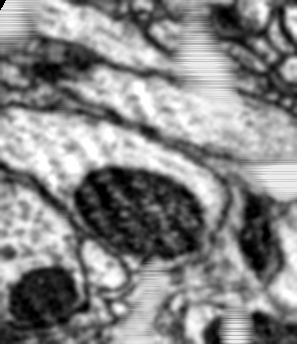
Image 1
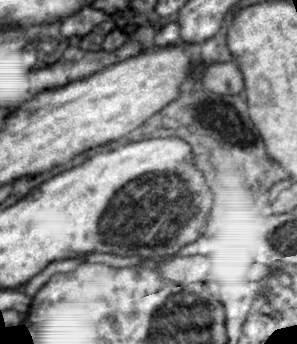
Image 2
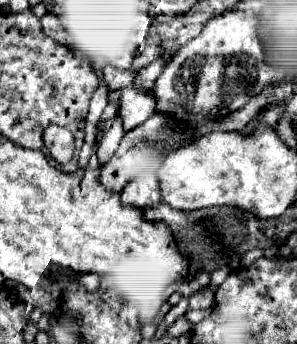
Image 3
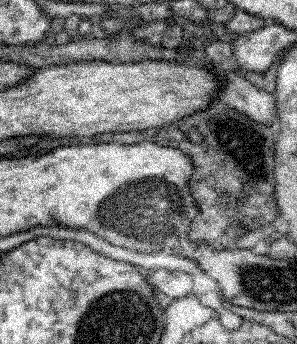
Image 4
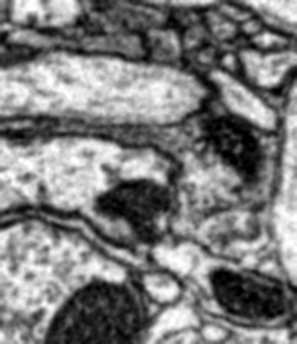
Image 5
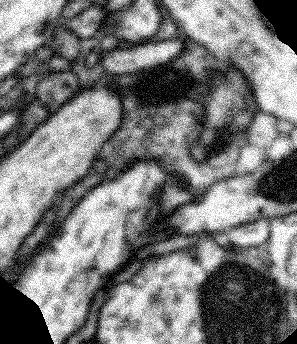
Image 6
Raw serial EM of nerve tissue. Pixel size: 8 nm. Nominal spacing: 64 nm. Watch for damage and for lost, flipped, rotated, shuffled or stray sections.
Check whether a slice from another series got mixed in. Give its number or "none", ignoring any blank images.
3

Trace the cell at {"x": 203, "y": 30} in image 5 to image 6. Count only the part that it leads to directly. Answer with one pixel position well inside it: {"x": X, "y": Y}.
{"x": 69, "y": 44}

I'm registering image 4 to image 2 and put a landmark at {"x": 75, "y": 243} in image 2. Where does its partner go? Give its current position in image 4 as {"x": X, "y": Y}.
{"x": 67, "y": 216}

